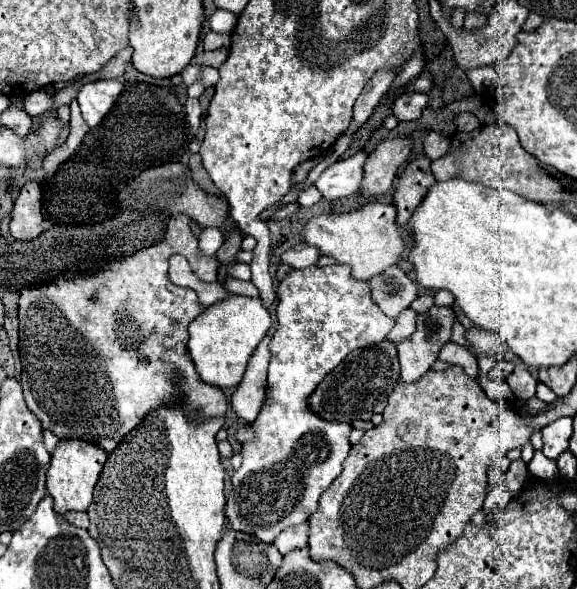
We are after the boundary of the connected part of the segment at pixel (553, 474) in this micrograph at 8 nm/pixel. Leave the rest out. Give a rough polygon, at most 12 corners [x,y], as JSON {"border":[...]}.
{"border":[[535,451],[529,471],[543,479],[559,479],[559,469],[553,459]]}

